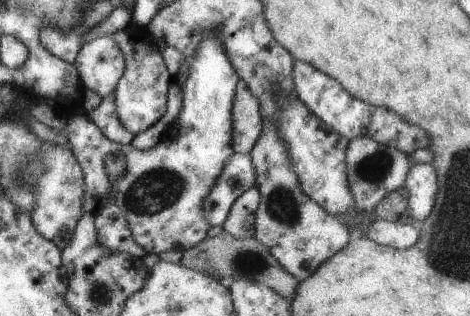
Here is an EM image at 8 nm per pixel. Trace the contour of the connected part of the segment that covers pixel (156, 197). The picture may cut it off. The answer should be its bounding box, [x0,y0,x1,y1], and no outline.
[64,36,241,254]

